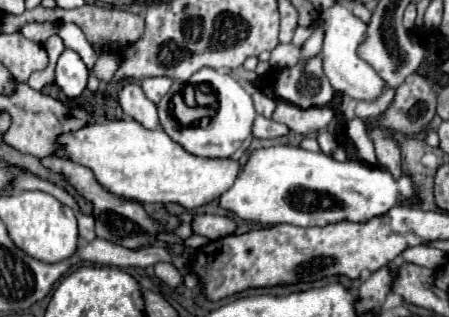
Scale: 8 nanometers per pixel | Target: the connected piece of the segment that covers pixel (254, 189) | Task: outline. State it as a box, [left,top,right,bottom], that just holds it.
[218,146,418,226]

